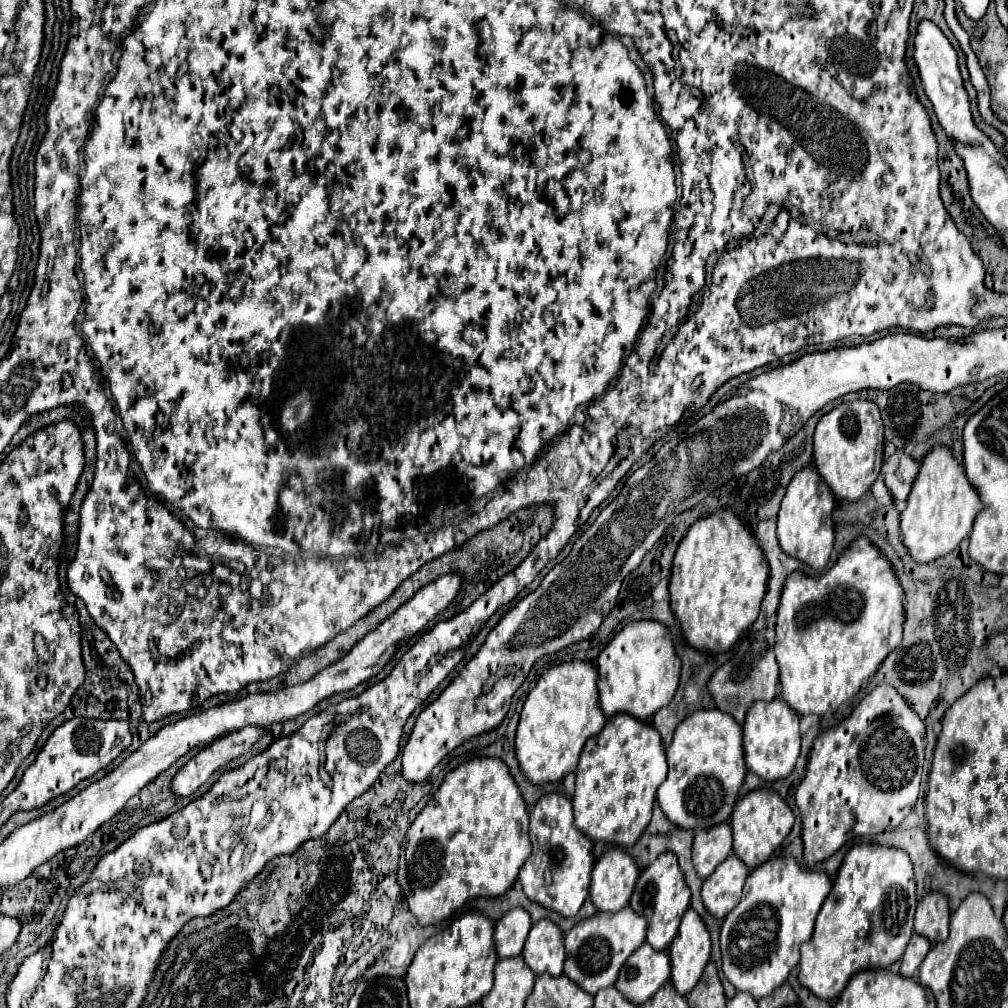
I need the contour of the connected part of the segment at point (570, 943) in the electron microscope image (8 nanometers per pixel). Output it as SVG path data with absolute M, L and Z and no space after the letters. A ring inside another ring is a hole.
M629 906L621 908L617 914L599 912L591 918L581 920L565 934L565 976L579 984L585 992L597 994L601 988L613 986L623 962L645 942L647 922L641 914L633 912Z

